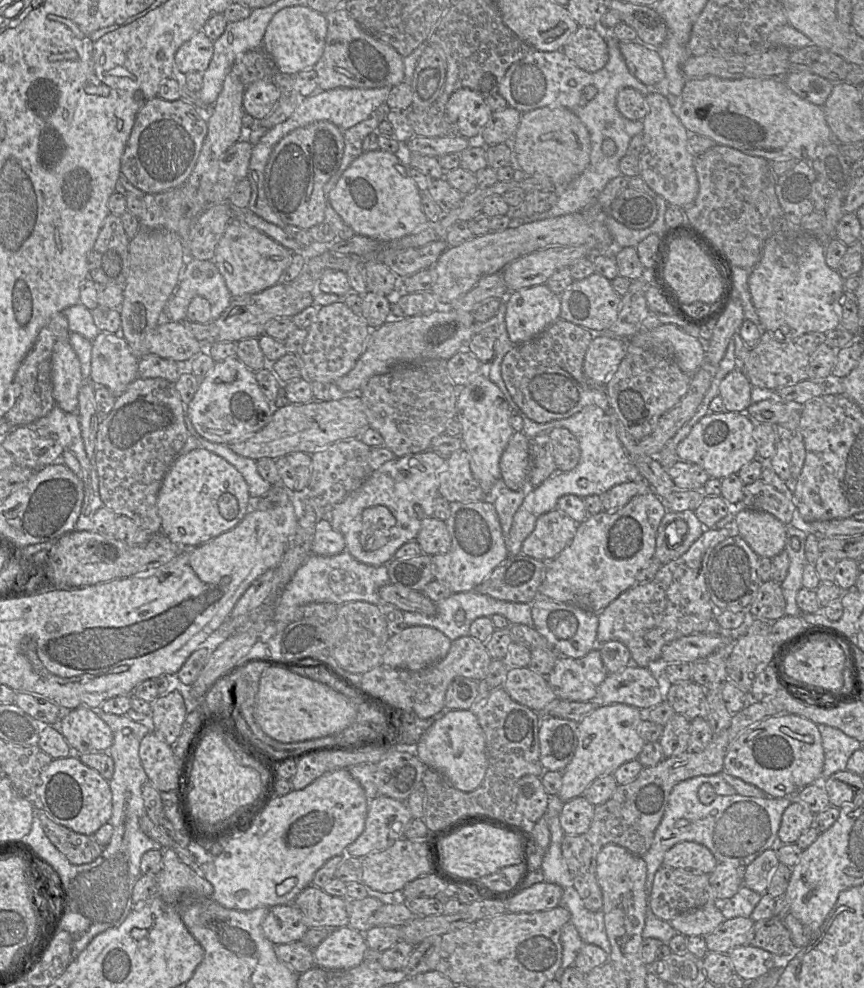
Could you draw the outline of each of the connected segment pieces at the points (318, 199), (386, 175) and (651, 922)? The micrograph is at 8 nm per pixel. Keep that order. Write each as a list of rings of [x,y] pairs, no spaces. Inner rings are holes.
[[[327,120],[297,128],[275,145],[265,167],[264,191],[269,207],[285,224],[308,230],[324,220],[324,186],[338,170],[343,151],[343,131]]]
[[[381,149],[363,151],[352,161],[330,191],[329,201],[355,234],[379,242],[411,234],[428,221],[421,204],[421,192],[406,167],[394,153]]]
[[[707,775],[689,778],[673,787],[664,815],[655,830],[652,844],[649,850],[641,856],[647,865],[646,894],[648,898],[646,921],[642,931],[643,939],[657,938],[664,944],[668,944],[678,933],[669,921],[659,919],[652,912],[649,903],[655,873],[663,865],[665,854],[671,847],[683,841],[696,842],[706,846],[719,864],[731,865],[743,871],[764,851],[778,845],[778,831],[782,815],[792,800],[795,800],[793,797],[746,797],[736,793],[716,795],[712,803],[704,805],[698,797],[698,789],[704,783],[709,783]],[[679,819],[686,819],[689,824],[676,828],[676,822]]]

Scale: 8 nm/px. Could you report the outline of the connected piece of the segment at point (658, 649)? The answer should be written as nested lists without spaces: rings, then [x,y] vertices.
[[[735,520],[725,527],[706,528],[704,533],[680,557],[663,565],[655,577],[644,583],[636,583],[620,594],[605,609],[598,613],[597,644],[608,641],[619,641],[627,646],[631,658],[639,667],[659,668],[663,664],[661,654],[663,647],[673,640],[693,633],[702,633],[710,628],[718,628],[715,624],[717,610],[713,607],[705,583],[705,568],[711,551],[723,540],[739,535]]]

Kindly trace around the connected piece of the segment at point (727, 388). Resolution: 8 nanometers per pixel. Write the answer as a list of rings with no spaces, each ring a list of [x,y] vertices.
[[[734,369],[721,382],[719,395],[728,412],[745,413],[751,403],[752,385],[741,369]]]

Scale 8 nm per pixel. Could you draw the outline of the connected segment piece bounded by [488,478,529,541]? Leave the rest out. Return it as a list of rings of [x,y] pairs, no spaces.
[[[498,479],[488,496],[491,496],[491,502],[495,507],[502,533],[506,541],[514,515],[522,504],[529,488],[513,491],[508,487],[504,487],[504,485],[503,479]]]

